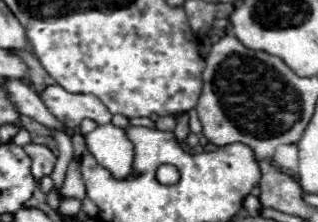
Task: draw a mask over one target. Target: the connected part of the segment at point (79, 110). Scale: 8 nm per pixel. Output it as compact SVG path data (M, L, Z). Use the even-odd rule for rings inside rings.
M51 85L41 95L47 109L69 129L77 129L83 119L93 119L97 125L111 121L111 113L93 95L71 95L59 85Z

